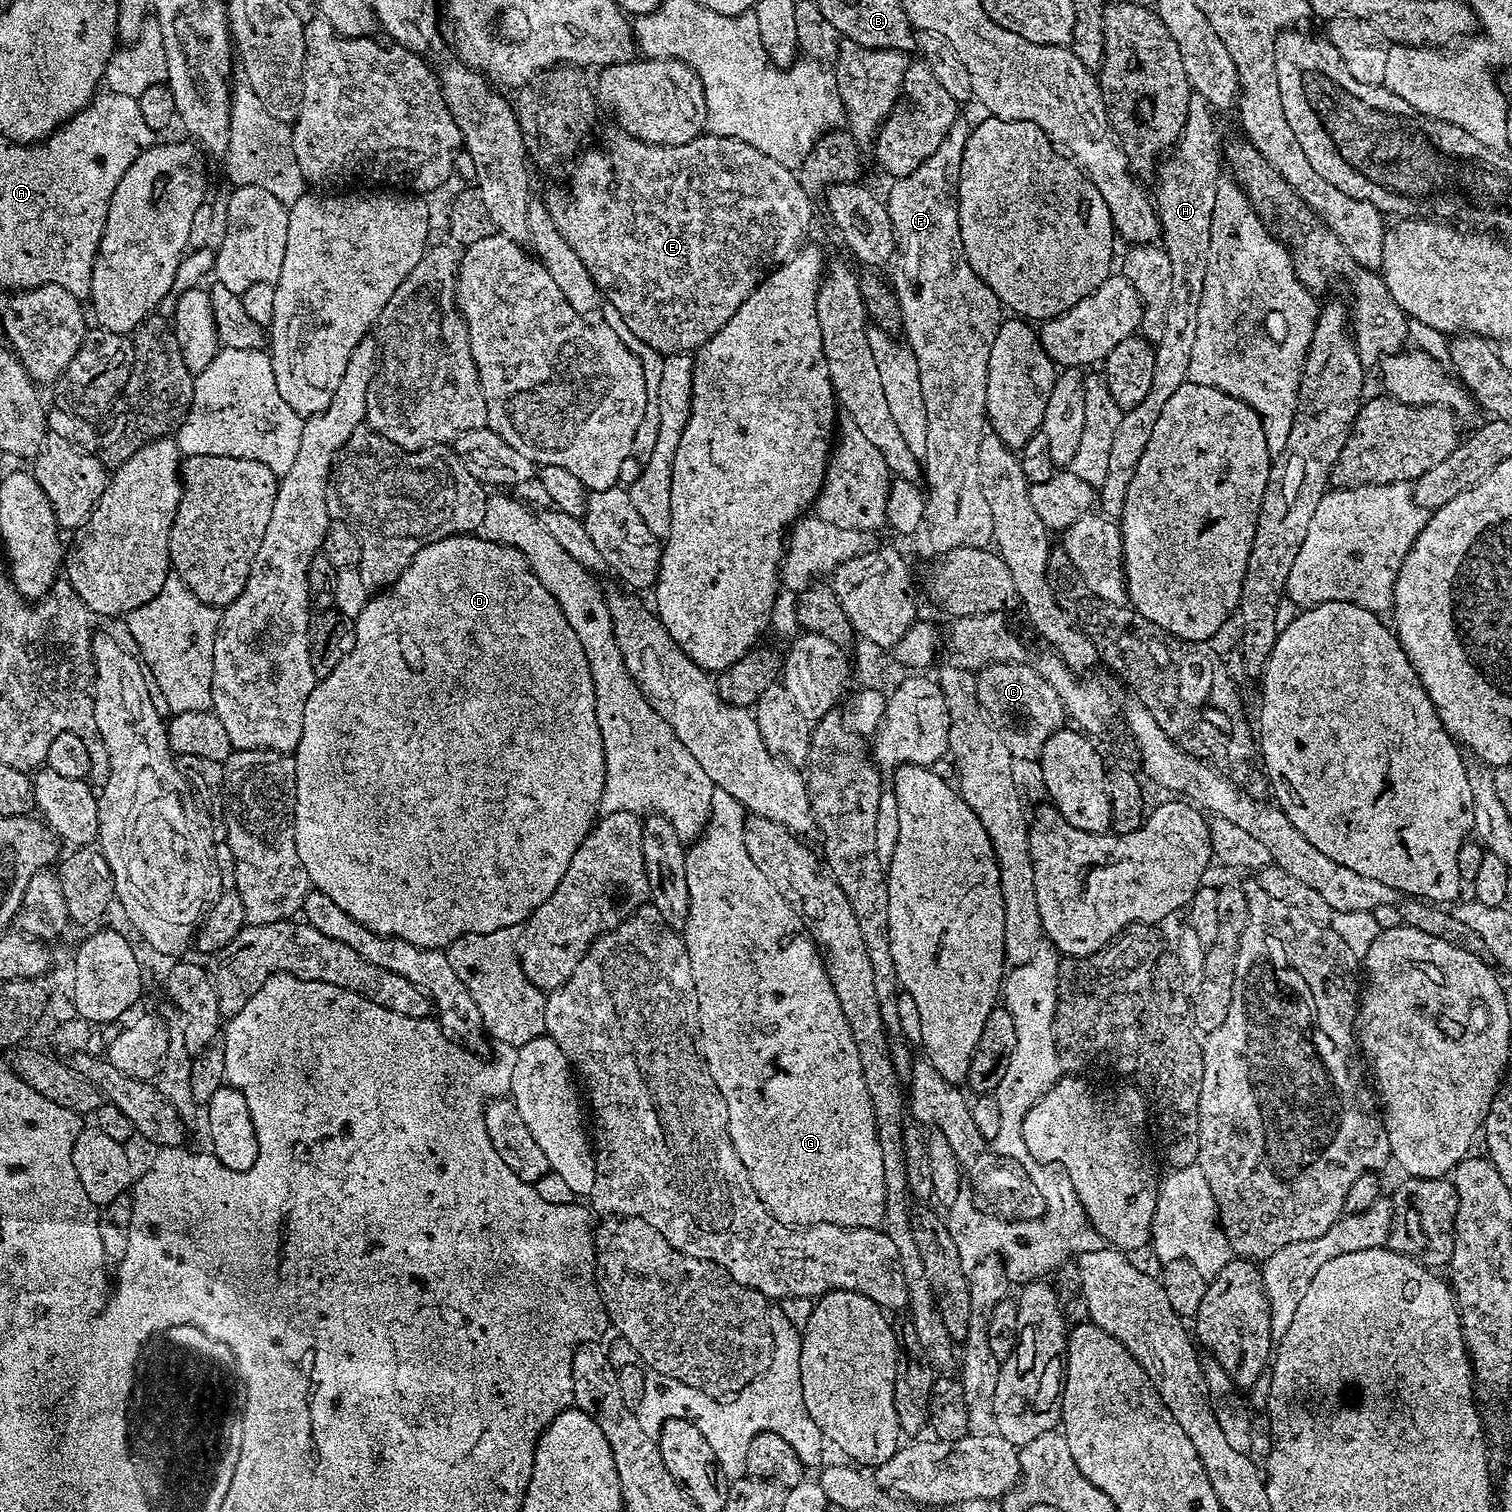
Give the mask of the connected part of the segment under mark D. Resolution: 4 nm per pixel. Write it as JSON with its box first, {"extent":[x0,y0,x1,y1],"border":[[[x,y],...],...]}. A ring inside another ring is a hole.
{"extent":[294,534,606,950],"border":[[[479,534],[451,536],[418,550],[418,554],[410,562],[410,566],[406,566],[402,575],[389,588],[385,588],[383,592],[369,599],[362,614],[354,617],[354,623],[356,626],[354,646],[348,651],[346,658],[342,658],[342,662],[338,662],[338,666],[330,670],[326,678],[317,680],[314,690],[310,690],[310,698],[306,698],[306,714],[302,718],[302,738],[294,753],[296,761],[294,842],[298,846],[298,858],[302,858],[302,866],[306,866],[309,885],[315,891],[326,894],[330,902],[334,902],[334,906],[346,910],[346,914],[350,914],[354,922],[366,926],[366,930],[374,930],[374,934],[400,938],[402,942],[410,942],[419,948],[444,950],[466,934],[490,934],[494,930],[523,925],[524,921],[532,917],[534,910],[538,910],[538,906],[542,906],[542,902],[546,902],[546,898],[550,898],[550,894],[558,890],[558,882],[562,882],[562,874],[566,874],[566,866],[570,866],[570,858],[574,858],[574,850],[582,846],[586,834],[598,819],[600,799],[604,793],[606,758],[602,750],[602,734],[598,730],[594,678],[590,674],[590,662],[586,662],[586,650],[582,650],[582,642],[578,642],[578,634],[574,634],[570,622],[566,622],[566,614],[562,614],[550,590],[546,590],[546,586],[538,582],[526,558],[505,544],[483,540]]]}

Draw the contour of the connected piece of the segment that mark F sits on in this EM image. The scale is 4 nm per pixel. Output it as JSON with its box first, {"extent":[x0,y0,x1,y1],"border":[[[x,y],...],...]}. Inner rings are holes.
{"extent":[886,118,1002,554],"border":[[[957,118],[954,126],[946,134],[942,146],[914,170],[914,174],[902,176],[891,181],[892,189],[886,195],[888,213],[890,214],[890,226],[894,230],[894,242],[896,251],[894,259],[891,261],[892,280],[890,287],[896,296],[898,306],[902,310],[902,333],[907,347],[911,348],[914,358],[918,362],[918,378],[922,382],[922,402],[926,406],[926,414],[922,421],[924,427],[924,456],[922,452],[922,480],[928,483],[926,487],[926,499],[924,502],[924,522],[923,527],[928,528],[928,544],[936,551],[936,554],[943,554],[955,548],[988,548],[992,544],[992,531],[994,530],[994,518],[990,514],[986,498],[982,495],[982,486],[978,483],[978,446],[980,440],[986,435],[986,382],[988,381],[988,367],[990,366],[990,346],[994,346],[994,334],[998,334],[1002,323],[1002,305],[994,290],[974,274],[970,262],[964,253],[962,238],[960,237],[960,223],[958,222],[958,182],[960,181],[960,171],[962,170],[962,150],[966,150],[966,138],[970,131],[970,124],[964,118]]]}

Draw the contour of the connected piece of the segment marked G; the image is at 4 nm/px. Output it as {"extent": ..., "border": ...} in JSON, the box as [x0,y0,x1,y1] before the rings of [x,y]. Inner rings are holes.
{"extent":[682,790,884,1228],"border":[[[719,790],[712,793],[712,813],[708,819],[708,825],[704,827],[704,833],[697,840],[691,841],[690,847],[685,851],[686,858],[686,890],[688,891],[688,917],[686,918],[686,926],[682,930],[684,945],[690,954],[690,970],[694,974],[694,986],[696,991],[700,993],[700,1010],[703,1019],[712,1029],[708,1032],[708,1049],[703,1049],[702,1055],[705,1064],[708,1065],[710,1074],[714,1078],[714,1082],[718,1086],[718,1090],[722,1094],[722,1098],[726,1102],[726,1110],[728,1111],[728,1133],[734,1142],[734,1150],[738,1150],[738,1158],[742,1162],[742,1166],[746,1166],[746,1174],[750,1174],[750,1182],[754,1186],[754,1190],[758,1194],[758,1198],[770,1210],[770,1214],[774,1214],[774,1218],[778,1218],[782,1223],[789,1226],[811,1226],[814,1224],[837,1224],[843,1228],[856,1228],[860,1224],[876,1224],[876,1219],[884,1216],[884,1179],[882,1178],[882,1150],[878,1150],[878,1138],[876,1137],[876,1123],[874,1122],[874,1110],[870,1102],[870,1094],[866,1090],[866,1078],[862,1078],[862,1062],[858,1058],[858,1046],[854,1046],[854,1034],[850,1034],[850,1026],[846,1022],[846,1014],[842,1014],[842,1006],[838,1002],[838,994],[834,994],[834,986],[828,980],[828,970],[822,959],[821,953],[818,951],[817,945],[814,943],[811,935],[807,931],[802,930],[802,921],[798,915],[797,909],[786,899],[778,894],[778,890],[774,890],[774,886],[770,886],[770,882],[766,882],[765,876],[758,870],[758,866],[754,866],[754,862],[750,862],[750,854],[746,854],[746,844],[744,842],[744,822],[746,819],[746,810],[735,800],[730,794]],[[790,974],[796,974],[796,1024],[788,1024],[788,1010],[780,1010],[780,1024],[772,1024],[772,1016],[758,1016],[758,1020],[752,1020],[750,1014],[748,1020],[740,1020],[746,1015],[746,1006],[743,1004],[752,1004],[756,1002],[756,992],[778,992],[778,990],[790,990]],[[707,988],[717,988],[720,992],[706,992]],[[735,1028],[744,1031],[744,1049],[737,1054],[734,1049],[728,1048],[728,1032],[732,1032]]]}

